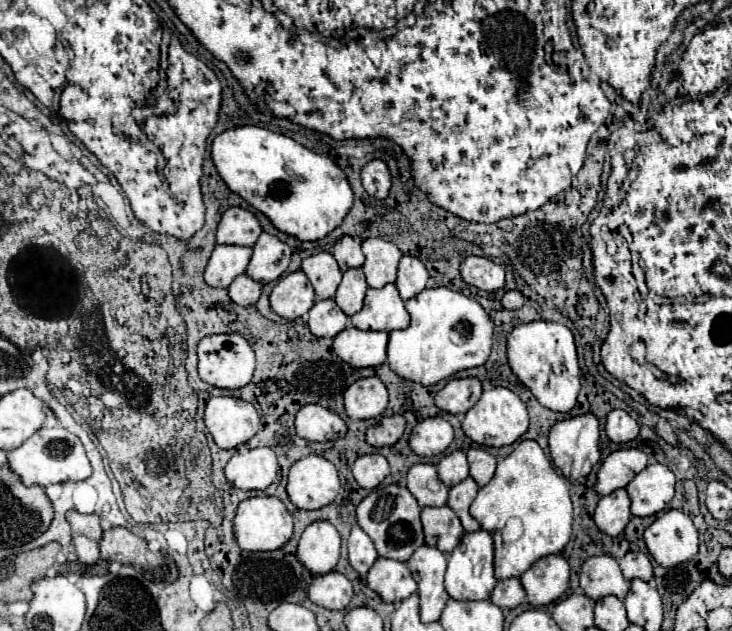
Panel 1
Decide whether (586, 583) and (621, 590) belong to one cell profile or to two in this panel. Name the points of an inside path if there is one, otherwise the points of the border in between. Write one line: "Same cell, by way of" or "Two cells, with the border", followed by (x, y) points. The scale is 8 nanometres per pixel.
Same cell, by way of (603, 586)

